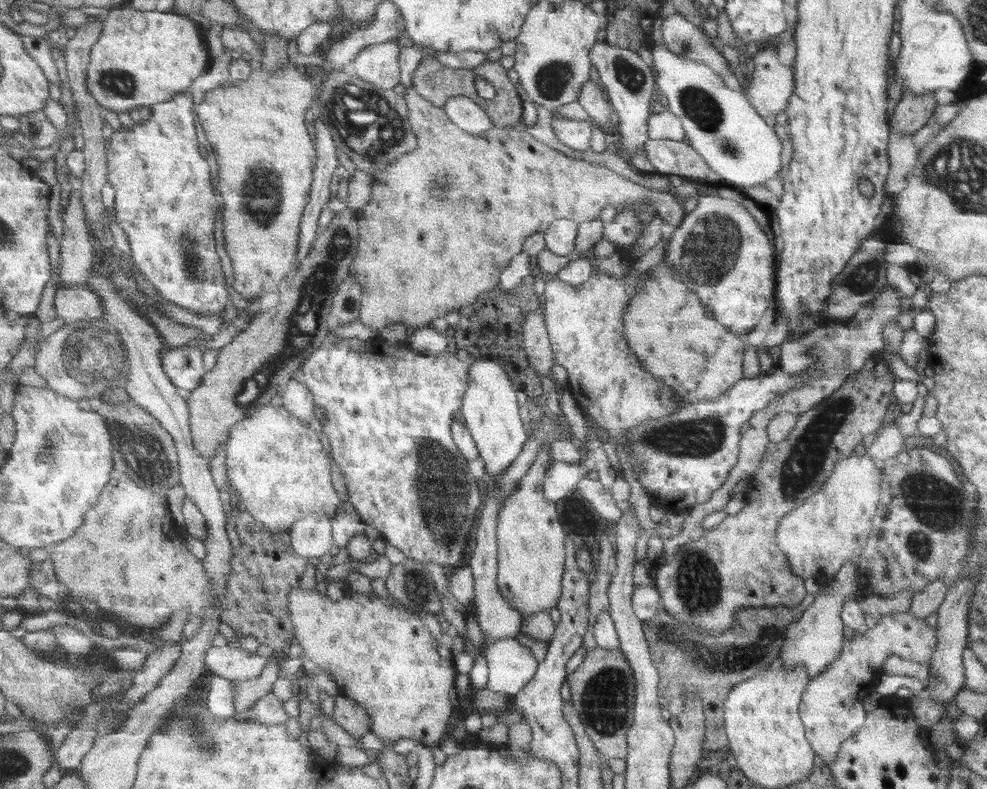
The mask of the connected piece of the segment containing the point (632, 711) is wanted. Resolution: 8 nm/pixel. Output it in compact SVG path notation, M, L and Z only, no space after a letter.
M599 646L589 651L586 660L581 667L569 675L569 686L572 692L572 698L577 709L580 711L583 723L591 736L599 752L607 758L629 757L629 733L636 718L637 707L637 678L635 670L627 659L622 649L608 650Z

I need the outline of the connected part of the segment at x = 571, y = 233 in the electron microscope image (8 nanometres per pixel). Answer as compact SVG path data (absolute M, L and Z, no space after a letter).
M556 219L546 232L547 248L560 256L575 256L579 237L578 221Z

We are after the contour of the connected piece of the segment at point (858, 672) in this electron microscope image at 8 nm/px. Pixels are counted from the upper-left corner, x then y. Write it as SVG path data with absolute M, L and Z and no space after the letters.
M893 612L883 615L883 618L872 629L866 630L864 635L855 636L852 640L843 642L840 656L819 676L809 679L801 696L799 715L805 726L805 737L812 750L820 756L826 765L834 764L841 744L858 732L866 720L866 711L862 705L865 696L875 690L879 683L883 662L892 654L904 660L912 660L926 664L930 662L937 645L936 629L930 628L925 619L918 620L908 612Z

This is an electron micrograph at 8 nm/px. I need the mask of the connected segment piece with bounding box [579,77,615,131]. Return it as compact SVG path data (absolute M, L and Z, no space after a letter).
M595 77L591 82L588 82L580 95L579 101L585 106L587 112L591 114L593 123L609 131L609 126L612 124L610 116L612 116L615 108L599 79Z

